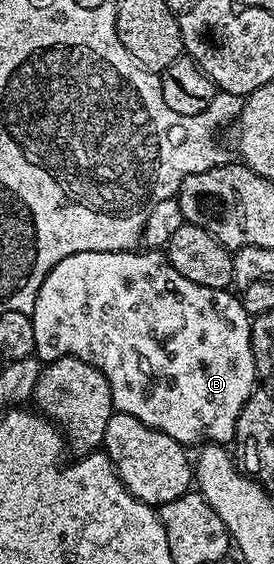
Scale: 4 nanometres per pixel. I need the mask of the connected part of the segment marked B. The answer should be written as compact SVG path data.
M148 248L145 254L136 254L132 250L115 250L114 252L74 252L54 268L42 280L42 288L38 288L38 296L34 300L31 312L34 324L35 357L41 363L47 364L59 358L77 358L94 368L98 368L105 376L112 389L112 405L119 413L129 414L142 424L155 430L166 432L174 440L178 440L186 448L192 448L195 442L199 444L228 444L236 438L236 421L242 408L248 403L248 397L257 389L256 365L252 351L252 318L246 312L243 301L236 298L228 290L215 290L202 284L194 284L194 280L186 280L182 272L178 272L168 263L167 253L156 248Z

